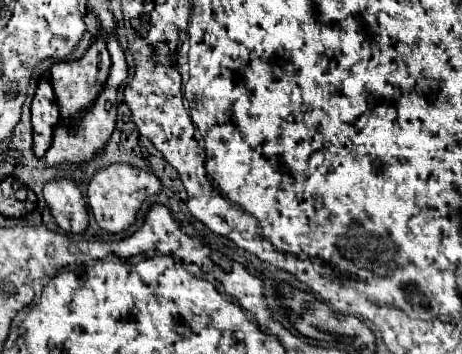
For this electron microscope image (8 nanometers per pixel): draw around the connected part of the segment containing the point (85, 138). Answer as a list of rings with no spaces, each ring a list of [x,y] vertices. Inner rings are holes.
[[[112,33],[108,37],[108,51],[110,51],[110,57],[112,57],[112,69],[110,69],[110,77],[106,81],[106,87],[102,89],[96,105],[92,109],[88,109],[88,113],[84,113],[84,117],[80,117],[80,125],[76,125],[76,133],[68,133],[68,129],[64,129],[64,125],[56,127],[52,147],[48,149],[48,153],[44,157],[46,167],[58,167],[58,165],[64,165],[64,163],[80,165],[80,163],[92,161],[98,153],[104,151],[110,135],[114,133],[114,127],[116,127],[116,107],[118,107],[118,103],[116,103],[116,91],[118,91],[120,83],[128,77],[126,59],[124,59],[124,53],[122,53],[122,49],[118,45],[116,33]]]

